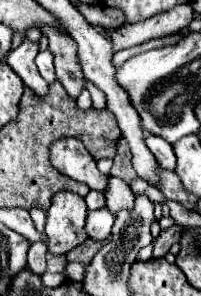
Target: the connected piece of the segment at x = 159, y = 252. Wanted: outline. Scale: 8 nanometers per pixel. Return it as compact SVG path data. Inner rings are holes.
M176 224L168 230L162 230L160 236L154 240L154 258L164 258L170 246L180 240L180 234L182 234L182 226L176 226Z

